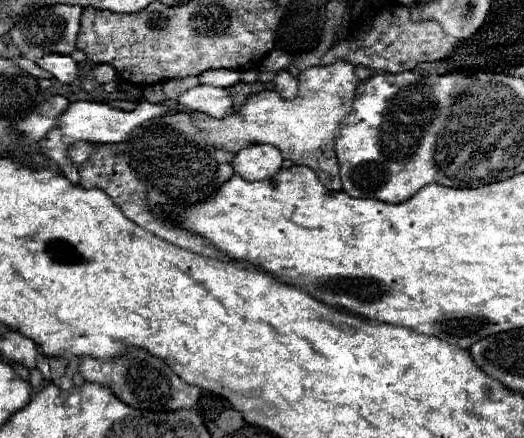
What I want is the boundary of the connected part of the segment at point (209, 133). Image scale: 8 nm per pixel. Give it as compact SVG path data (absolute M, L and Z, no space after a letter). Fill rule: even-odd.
M348 62L314 66L300 74L300 92L292 100L280 98L280 94L274 90L264 90L260 94L250 96L238 112L222 120L214 120L200 112L194 112L192 120L194 126L204 132L208 144L216 148L226 148L232 154L240 152L250 144L272 144L282 154L296 150L298 158L286 158L286 160L292 160L298 166L312 168L326 188L338 192L342 190L342 182L338 176L334 138L336 138L336 128L352 108L356 84L358 80L354 76L354 66Z

